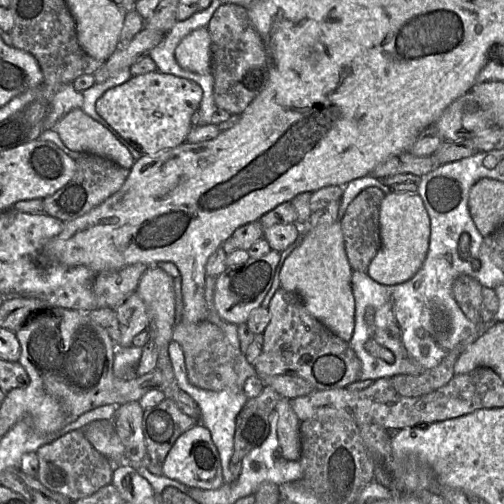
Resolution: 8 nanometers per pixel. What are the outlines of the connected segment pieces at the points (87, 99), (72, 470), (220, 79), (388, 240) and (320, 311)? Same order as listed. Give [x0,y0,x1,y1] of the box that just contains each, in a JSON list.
[[82,70,142,161],[36,430,113,501],[207,3,269,115],[366,192,431,285],[278,220,355,342]]

